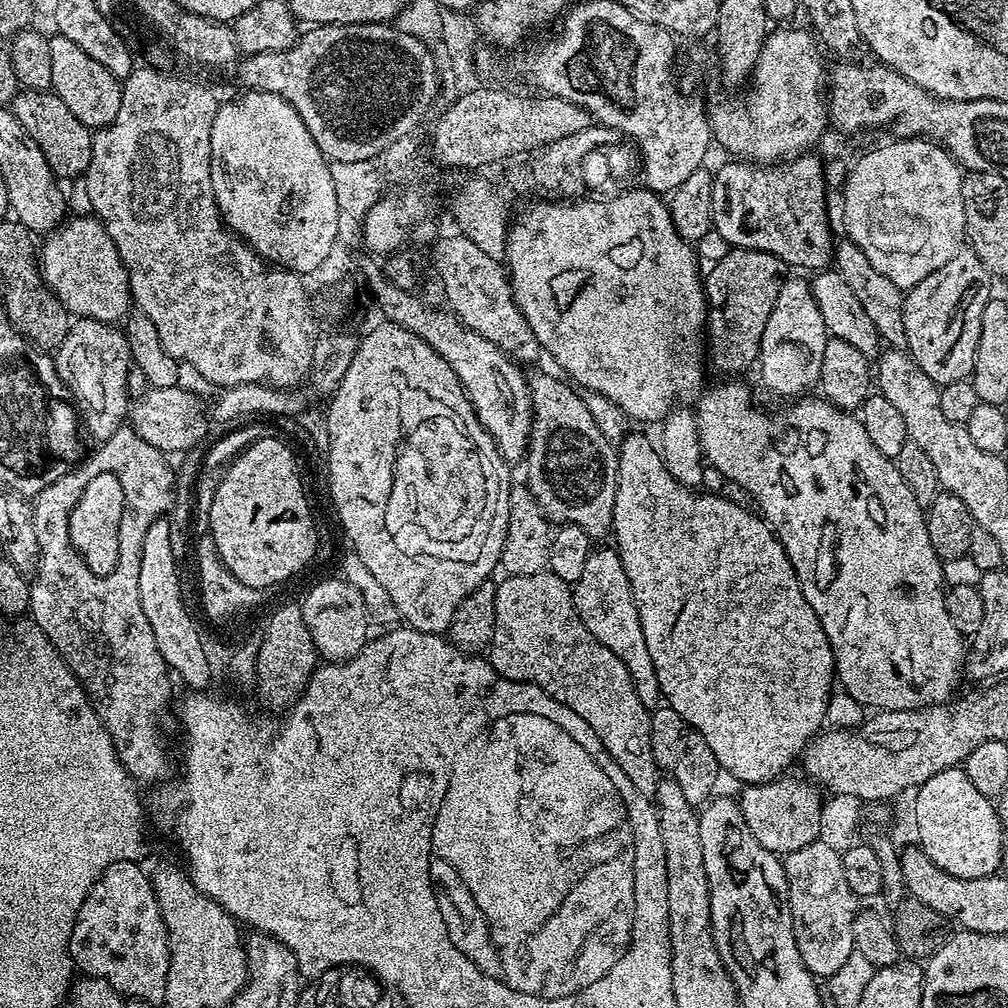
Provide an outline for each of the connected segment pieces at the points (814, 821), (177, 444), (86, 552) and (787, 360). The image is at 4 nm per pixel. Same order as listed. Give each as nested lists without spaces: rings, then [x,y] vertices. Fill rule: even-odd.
[[[777,778],[769,784],[749,784],[738,796],[742,818],[750,826],[750,834],[766,850],[777,854],[787,854],[821,839],[822,792],[815,783],[807,779],[788,780]]]
[[[184,386],[149,388],[146,394],[135,397],[130,404],[130,427],[146,438],[150,446],[165,454],[184,452],[194,447],[203,438],[208,424],[210,420],[206,415],[206,404],[194,393],[187,392]]]
[[[98,474],[86,484],[70,516],[70,538],[90,570],[99,576],[113,572],[120,557],[120,530],[125,494],[122,484],[114,474]]]
[[[785,279],[782,290],[778,290],[778,302],[774,302],[774,310],[766,322],[760,343],[758,369],[765,386],[772,388],[781,384],[792,398],[803,397],[807,388],[815,389],[820,383],[822,353],[829,338],[818,302],[814,302],[811,283],[807,279]]]

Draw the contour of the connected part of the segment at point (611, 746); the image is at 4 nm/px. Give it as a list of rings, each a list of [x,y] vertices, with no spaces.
[[[545,570],[521,576],[505,575],[503,579],[504,581],[496,584],[494,634],[492,643],[486,649],[488,663],[498,675],[538,686],[550,698],[574,710],[574,714],[578,714],[578,718],[582,718],[582,722],[586,722],[586,726],[590,726],[590,730],[598,734],[610,758],[614,758],[622,774],[626,774],[626,778],[634,782],[634,790],[649,798],[655,797],[662,773],[652,753],[652,712],[644,705],[644,700],[632,681],[629,665],[618,658],[614,650],[602,646],[602,642],[598,642],[598,638],[594,638],[590,630],[586,630],[572,601],[572,588],[562,582],[558,574]]]

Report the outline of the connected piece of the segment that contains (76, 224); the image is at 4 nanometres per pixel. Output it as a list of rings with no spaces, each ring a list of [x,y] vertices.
[[[73,215],[71,218],[65,219],[63,224],[53,228],[43,237],[43,240],[44,245],[41,243],[38,248],[40,274],[44,277],[45,284],[51,288],[53,294],[62,302],[62,306],[67,308],[73,317],[101,320],[103,324],[111,325],[115,325],[127,317],[134,304],[132,291],[128,285],[128,271],[124,268],[122,258],[110,238],[110,234],[95,215]]]

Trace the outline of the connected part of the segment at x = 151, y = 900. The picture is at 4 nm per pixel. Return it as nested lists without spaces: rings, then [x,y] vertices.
[[[134,860],[114,862],[90,886],[90,894],[86,894],[86,902],[82,902],[82,910],[78,910],[78,918],[74,922],[74,930],[70,934],[68,952],[72,963],[81,968],[84,976],[97,976],[125,998],[145,1000],[156,1006],[164,999],[166,978],[170,966],[168,953],[168,931],[162,918],[162,910],[158,906],[158,898],[152,889],[149,873],[140,869],[141,865]]]

